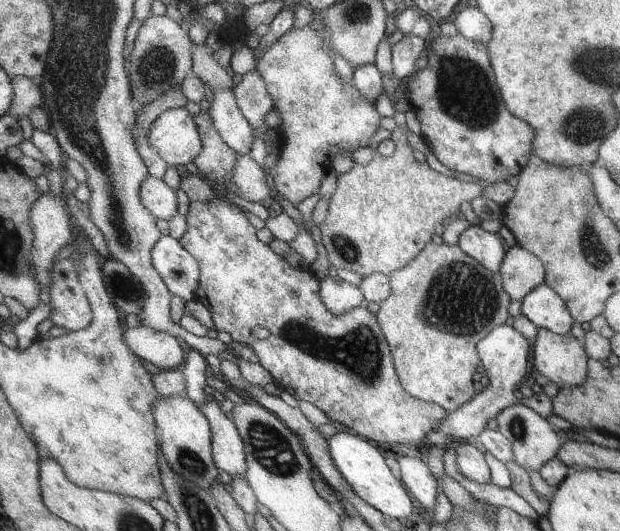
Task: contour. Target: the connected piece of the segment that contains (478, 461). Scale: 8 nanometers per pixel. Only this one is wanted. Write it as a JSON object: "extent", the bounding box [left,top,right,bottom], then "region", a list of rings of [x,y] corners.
{"extent":[455,441,491,485],"region":[[[473,441],[459,444],[455,453],[458,469],[465,478],[482,485],[491,483],[491,466],[487,456]]]}

